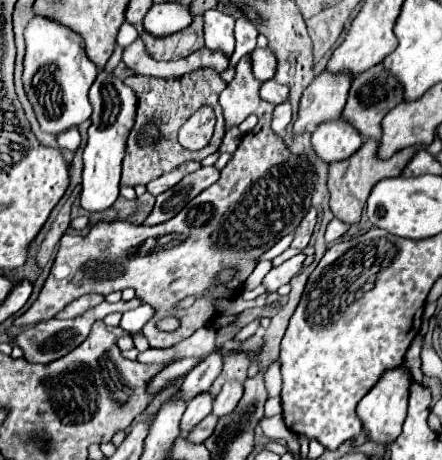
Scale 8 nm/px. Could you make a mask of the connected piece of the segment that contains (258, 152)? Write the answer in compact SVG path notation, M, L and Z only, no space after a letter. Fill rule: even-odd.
M244 55L240 59L240 63L235 67L235 75L226 88L220 93L220 107L226 119L226 129L238 125L240 121L244 121L248 115L252 115L252 109L246 107L238 107L238 99L244 99L247 108L254 108L258 115L258 125L256 131L244 135L240 139L238 149L232 153L232 159L228 161L228 165L222 169L220 179L210 185L208 189L204 189L198 197L194 197L174 219L170 219L168 223L160 223L156 227L148 227L148 225L134 225L130 221L112 221L112 223L98 223L94 227L90 227L90 231L86 235L62 235L60 241L60 249L56 255L56 261L52 265L52 271L38 295L38 299L32 303L32 307L22 313L16 319L16 327L24 327L24 325L32 325L44 319L52 319L56 317L56 313L60 313L68 303L72 303L74 299L88 295L88 293L112 293L112 291L122 291L126 287L134 287L136 295L144 301L150 303L156 309L156 319L164 319L164 317L178 317L180 327L176 331L160 331L156 327L158 321L150 321L148 325L144 325L144 335L150 341L150 347L172 347L178 341L190 337L198 327L204 325L204 321L214 317L214 309L212 309L212 299L200 299L196 301L190 309L174 309L174 305L186 297L186 295L202 295L210 285L214 275L224 269L224 267L236 267L240 269L238 275L234 277L234 281L228 283L228 287L232 287L234 291L240 291L242 283L246 281L246 277L252 273L252 269L256 267L256 257L262 255L264 251L268 251L272 245L276 245L284 235L292 233L298 223L304 219L306 211L310 209L310 199L312 199L312 191L314 191L314 167L308 163L302 163L298 157L290 155L288 147L284 145L284 141L272 133L270 129L270 119L272 119L272 103L266 103L259 96L260 81L254 79L252 69L250 69L250 57ZM90 261L96 261L98 267L94 271L88 271L86 265ZM58 267L66 267L66 275L64 277L56 277L54 269ZM110 267L122 267L122 275L114 277L114 279L106 279L102 277L104 271L108 271Z

